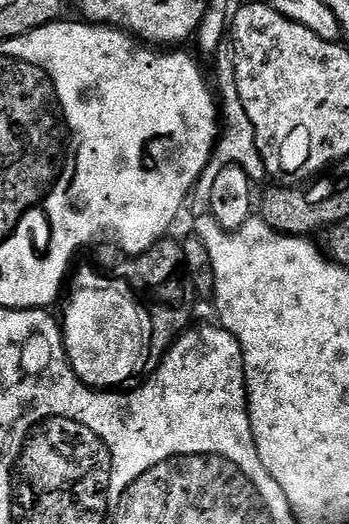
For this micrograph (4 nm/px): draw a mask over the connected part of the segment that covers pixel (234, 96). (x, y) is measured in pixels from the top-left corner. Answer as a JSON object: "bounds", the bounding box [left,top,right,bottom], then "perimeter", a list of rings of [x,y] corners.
{"bounds":[194,54,267,196],"perimeter":[[[232,54],[222,55],[215,57],[215,60],[217,59],[216,80],[214,79],[222,129],[219,140],[215,143],[214,153],[211,154],[210,162],[205,166],[204,172],[201,173],[198,179],[198,185],[194,189],[196,194],[200,193],[202,196],[210,194],[216,176],[223,171],[224,167],[232,163],[242,165],[253,181],[258,182],[258,180],[267,177],[263,160],[260,159],[259,149],[256,148],[255,129],[248,118],[248,112],[244,109],[243,101],[240,100],[239,89],[236,88],[235,58]]]}

